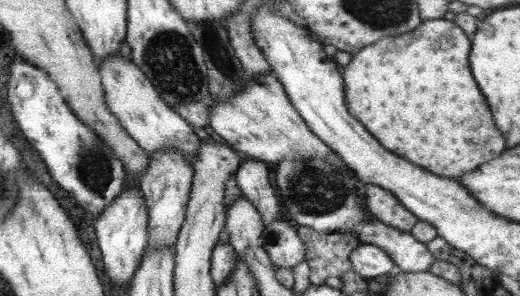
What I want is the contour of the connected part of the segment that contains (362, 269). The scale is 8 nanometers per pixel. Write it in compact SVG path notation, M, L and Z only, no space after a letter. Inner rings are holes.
M361 244L353 250L349 260L353 270L367 280L385 276L397 268L393 260L381 248L371 244Z

